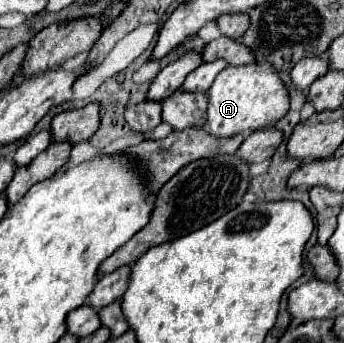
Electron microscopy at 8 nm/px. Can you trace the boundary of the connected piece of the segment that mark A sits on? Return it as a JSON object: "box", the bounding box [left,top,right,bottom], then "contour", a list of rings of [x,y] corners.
{"box":[204,63,288,139],"contour":[[[256,63],[248,67],[226,67],[208,91],[208,119],[204,129],[218,139],[230,139],[240,133],[246,137],[252,131],[272,127],[286,115],[288,105],[288,91],[272,67],[260,67]]]}

